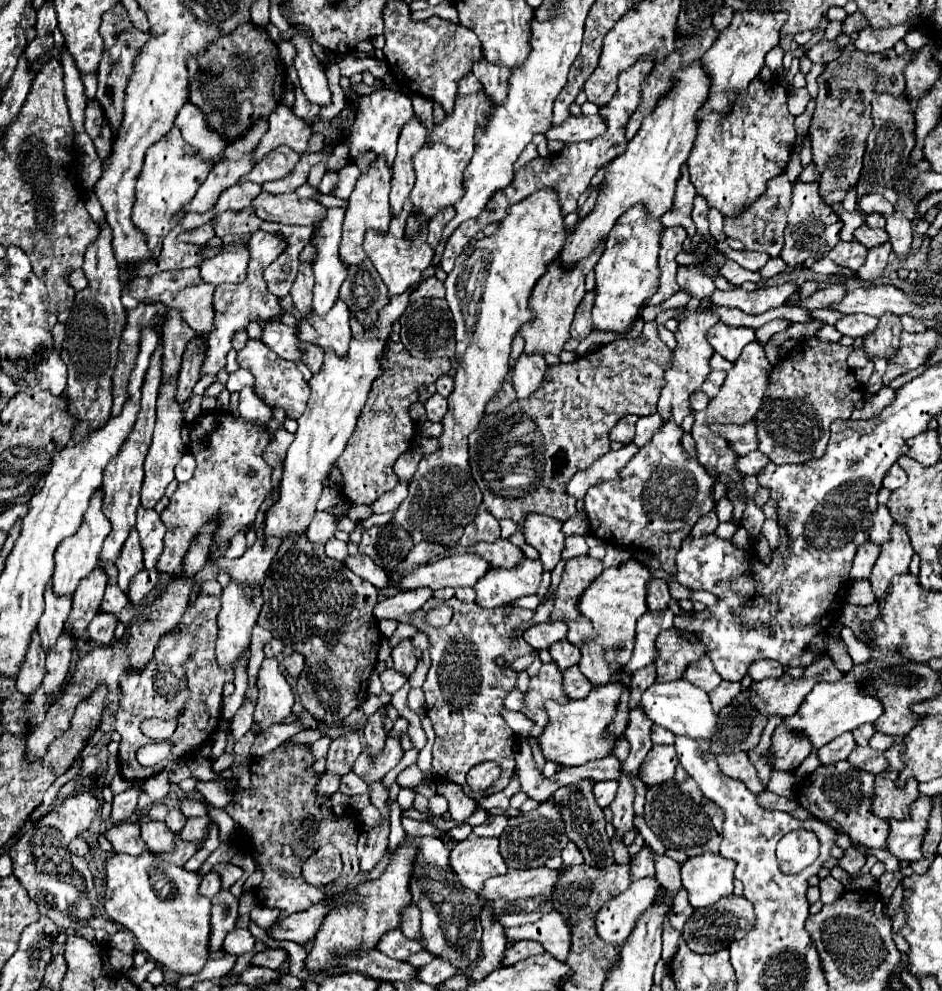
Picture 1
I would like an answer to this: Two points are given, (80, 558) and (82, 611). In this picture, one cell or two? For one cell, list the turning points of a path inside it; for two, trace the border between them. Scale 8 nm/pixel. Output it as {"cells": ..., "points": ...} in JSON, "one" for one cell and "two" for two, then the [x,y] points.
{"cells":"two","points":[[72,596],[75,594],[75,589],[79,586],[80,580],[83,579],[84,576],[90,575],[91,571],[95,570],[95,567],[102,565]]}

